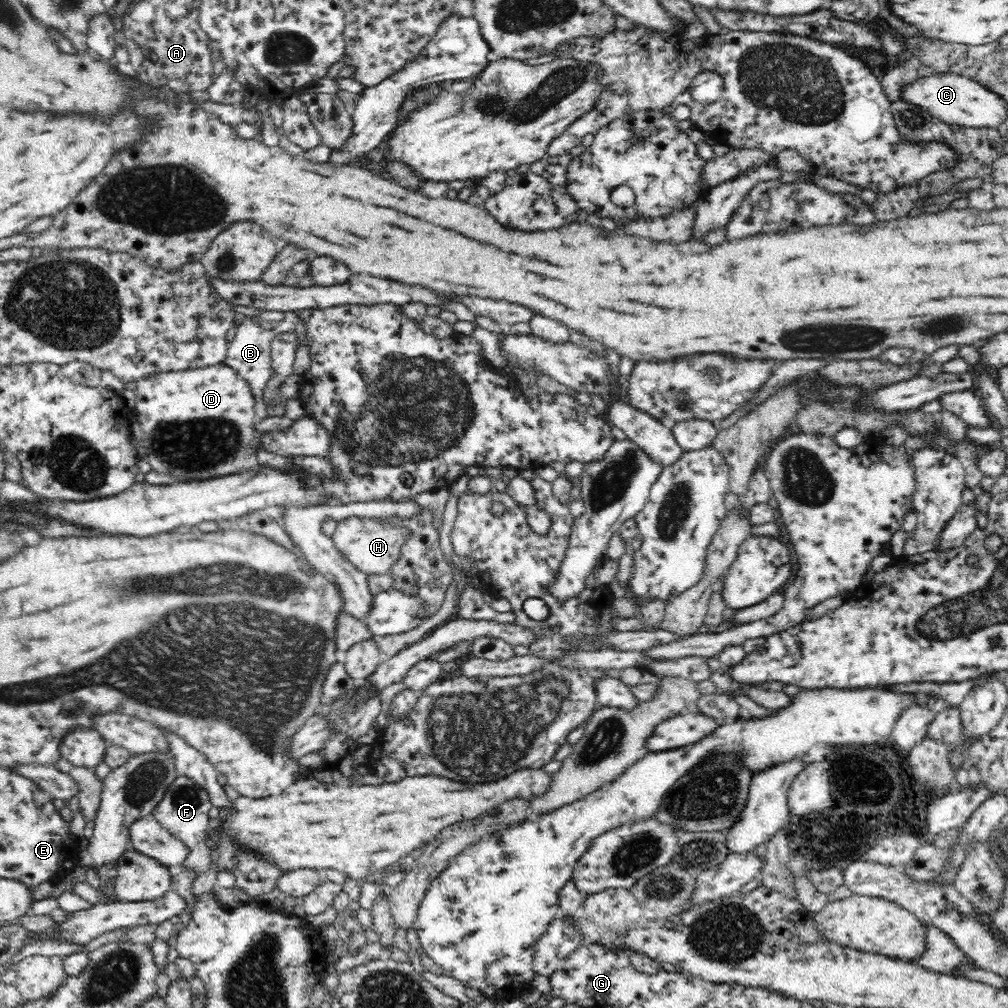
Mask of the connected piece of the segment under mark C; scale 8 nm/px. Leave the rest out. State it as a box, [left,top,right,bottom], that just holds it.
[900,72,1006,128]

